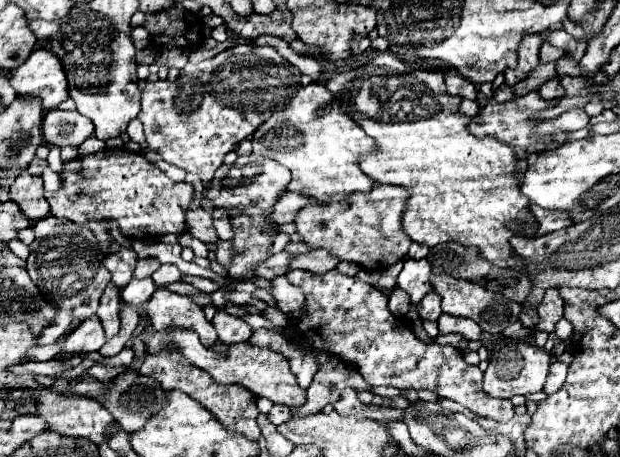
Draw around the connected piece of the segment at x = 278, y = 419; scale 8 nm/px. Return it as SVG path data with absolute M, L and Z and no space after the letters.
M273 405L273 409L267 413L267 417L269 417L269 421L271 421L273 425L281 425L281 423L285 423L285 421L293 419L293 413L291 413L291 409L289 409L289 407Z

